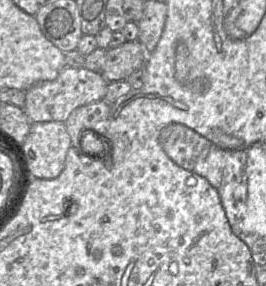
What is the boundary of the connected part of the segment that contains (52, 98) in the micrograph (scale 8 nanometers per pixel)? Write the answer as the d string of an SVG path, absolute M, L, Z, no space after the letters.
M65 66L54 80L37 82L25 91L24 112L32 122L65 122L76 108L105 98L108 82L101 73Z

